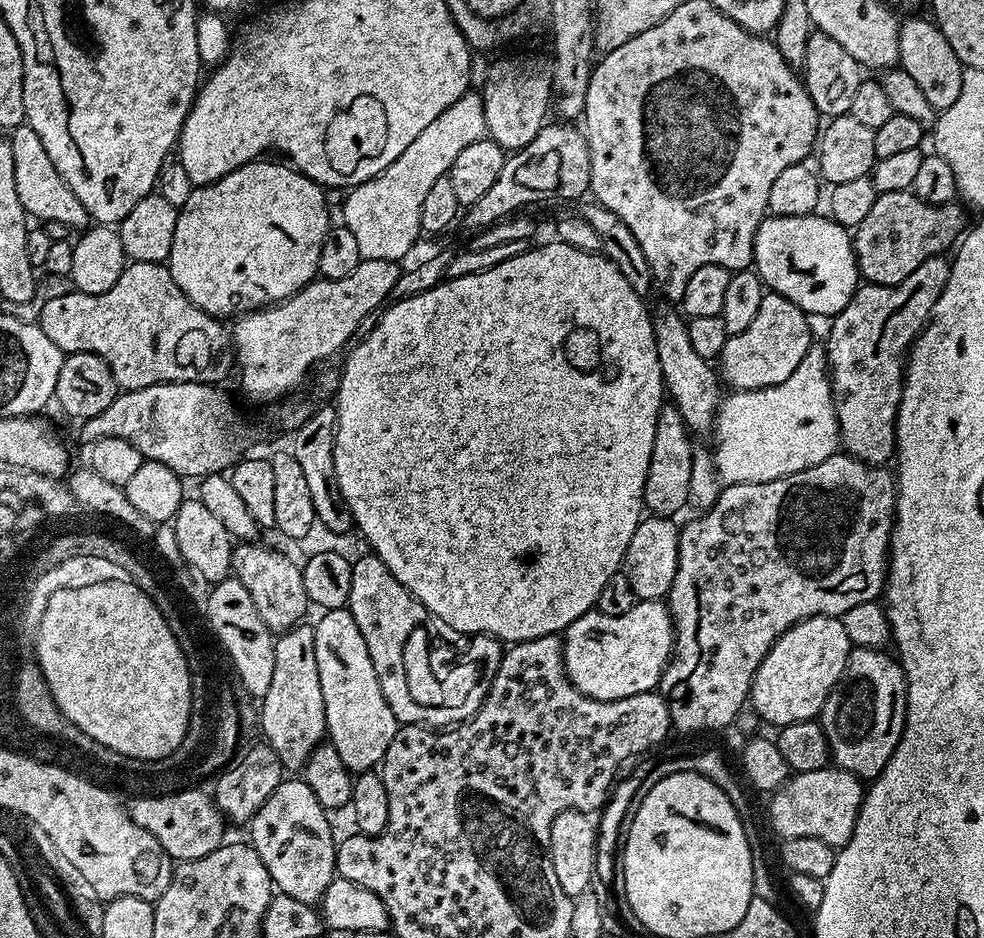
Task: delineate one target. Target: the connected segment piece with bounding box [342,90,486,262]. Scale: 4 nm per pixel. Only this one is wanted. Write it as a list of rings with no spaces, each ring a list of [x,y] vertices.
[[[469,90],[459,96],[402,154],[394,163],[372,180],[355,185],[344,200],[343,227],[354,234],[358,250],[365,260],[403,261],[412,245],[421,235],[420,215],[422,202],[430,186],[451,169],[454,158],[475,140],[485,139],[484,97],[479,91]]]

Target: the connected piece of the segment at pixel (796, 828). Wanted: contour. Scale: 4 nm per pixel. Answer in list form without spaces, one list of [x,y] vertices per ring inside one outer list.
[[[825,766],[809,772],[789,775],[767,797],[768,820],[780,838],[822,838],[834,849],[842,849],[854,834],[856,818],[864,801],[866,788],[860,777],[845,768]]]

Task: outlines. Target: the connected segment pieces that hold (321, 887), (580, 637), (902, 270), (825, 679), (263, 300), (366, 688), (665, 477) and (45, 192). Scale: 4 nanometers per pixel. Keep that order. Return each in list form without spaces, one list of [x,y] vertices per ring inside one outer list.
[[[285,778],[262,802],[250,821],[250,843],[266,866],[273,885],[283,895],[315,905],[337,875],[337,837],[332,837],[329,813],[314,798],[314,790],[302,778]]]
[[[642,600],[635,604],[630,610],[626,610],[626,614],[618,614],[611,616],[610,614],[602,614],[598,610],[593,610],[582,614],[573,622],[569,628],[564,629],[562,633],[562,659],[564,662],[564,673],[568,675],[568,680],[582,694],[586,694],[595,700],[621,700],[622,698],[630,698],[634,694],[642,694],[643,692],[653,691],[660,683],[660,676],[664,672],[664,668],[668,665],[668,658],[672,655],[672,645],[674,643],[674,633],[672,631],[672,616],[668,613],[665,603],[660,600]]]
[[[907,192],[879,193],[870,206],[870,214],[854,230],[854,247],[856,250],[856,265],[860,267],[861,277],[869,284],[900,284],[924,260],[939,257],[940,252],[948,244],[948,224],[944,221],[943,207],[927,204],[919,196]]]
[[[835,616],[798,621],[773,640],[752,678],[750,708],[761,721],[775,726],[816,720],[830,690],[840,681],[854,645]]]
[[[249,162],[233,172],[225,174],[221,180],[216,180],[213,184],[193,187],[192,193],[188,196],[184,208],[179,209],[176,217],[176,229],[172,239],[172,250],[168,254],[166,267],[171,272],[174,282],[184,291],[185,296],[192,301],[196,307],[202,309],[217,318],[223,317],[223,312],[232,312],[235,308],[240,310],[256,310],[261,306],[271,305],[273,302],[283,302],[290,296],[295,296],[297,292],[306,284],[312,283],[320,267],[320,251],[324,237],[330,231],[328,224],[328,208],[324,205],[325,189],[317,184],[315,180],[308,179],[303,172],[295,167],[287,166],[283,168],[280,164],[260,164],[261,162]]]
[[[347,607],[329,608],[323,613],[320,621],[315,621],[316,641],[314,654],[318,662],[318,678],[322,682],[322,698],[328,723],[327,739],[338,750],[342,762],[350,770],[368,770],[379,765],[386,754],[386,746],[394,738],[398,721],[394,710],[386,702],[382,694],[382,686],[378,682],[378,674],[374,670],[374,662],[370,662],[370,650],[366,650],[366,638],[362,630],[358,630],[358,622],[352,617]]]
[[[668,402],[663,405],[656,419],[654,446],[650,454],[650,466],[644,483],[644,506],[652,514],[672,514],[685,510],[688,503],[693,437],[684,424],[684,419],[676,405]]]
[[[29,126],[11,129],[10,141],[14,156],[14,186],[27,215],[39,222],[62,222],[69,230],[84,230],[89,227],[90,213],[74,194],[71,184],[61,176],[56,164],[46,150],[41,133]]]

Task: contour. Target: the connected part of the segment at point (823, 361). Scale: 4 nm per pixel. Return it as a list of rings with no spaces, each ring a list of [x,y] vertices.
[[[813,346],[809,348],[806,358],[802,358],[802,362],[798,362],[798,370],[794,370],[794,374],[790,374],[790,378],[786,378],[786,382],[778,382],[769,388],[736,390],[728,395],[723,397],[720,410],[716,414],[716,422],[714,425],[714,437],[716,436],[717,440],[716,448],[714,447],[715,464],[718,475],[725,481],[733,484],[761,484],[762,482],[770,482],[778,478],[793,476],[810,466],[818,466],[822,462],[826,462],[826,458],[837,455],[838,449],[841,447],[840,423],[836,420],[836,411],[832,405],[832,381],[828,371],[828,357],[823,347]]]

